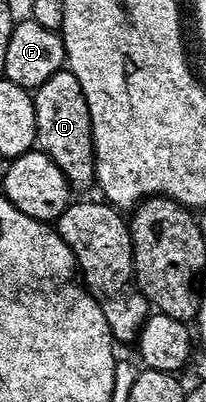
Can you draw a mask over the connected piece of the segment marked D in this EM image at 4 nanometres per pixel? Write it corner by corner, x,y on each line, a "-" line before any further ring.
64,67
59,69
41,87
34,90
35,102
35,139
38,148
67,176
67,184
76,190
89,186
95,179
95,148
93,131
89,119
89,107
81,91
81,83

